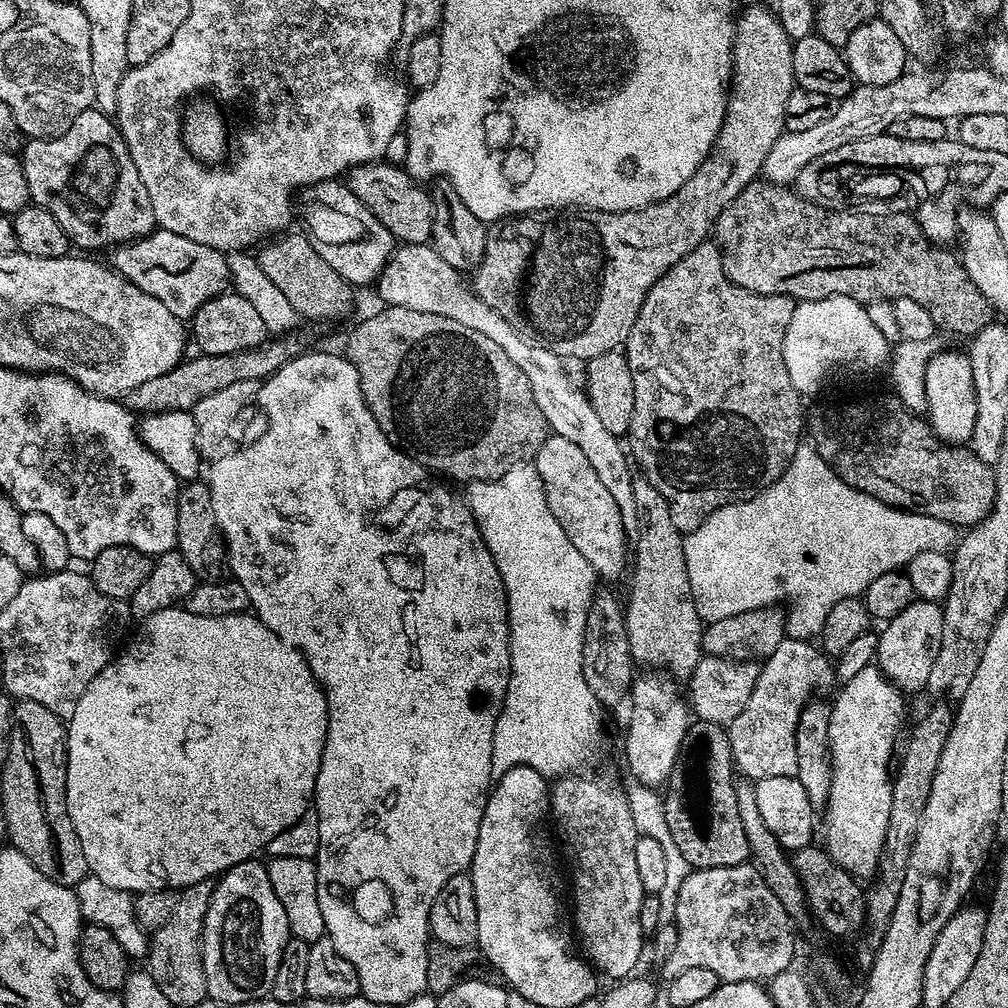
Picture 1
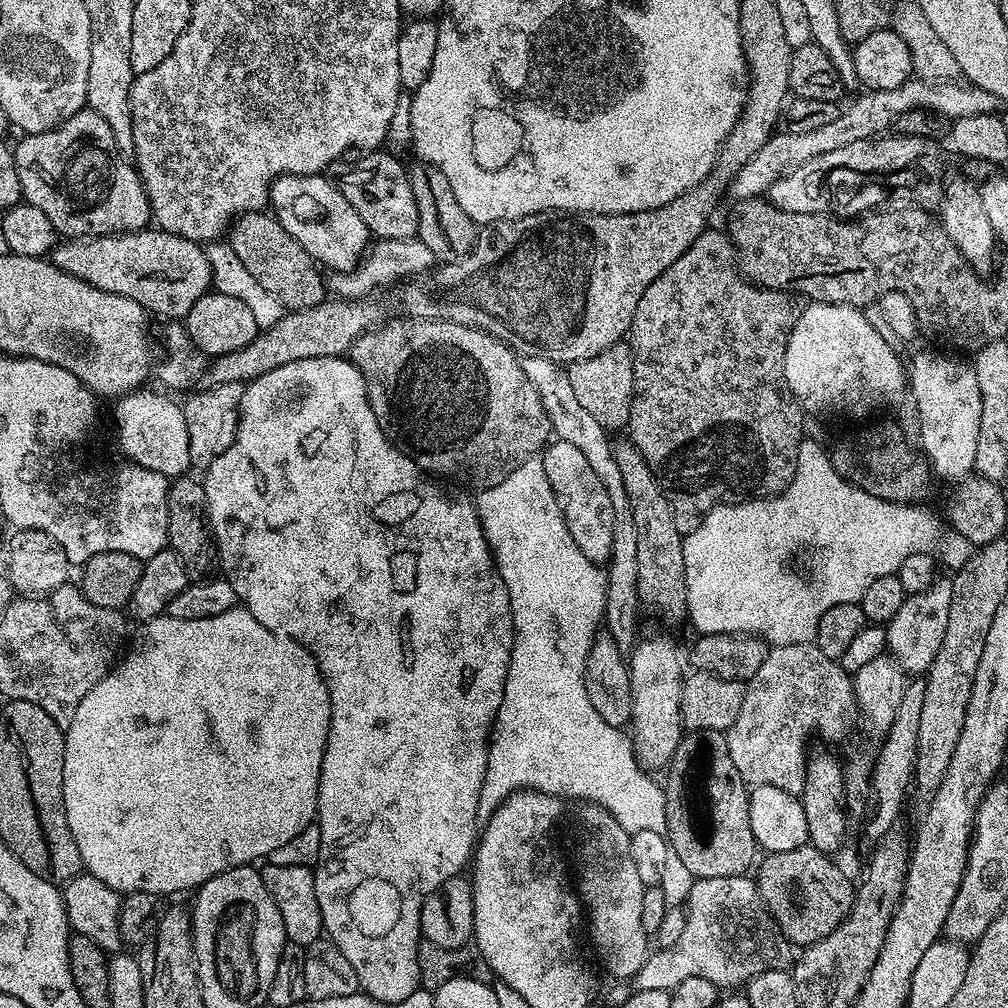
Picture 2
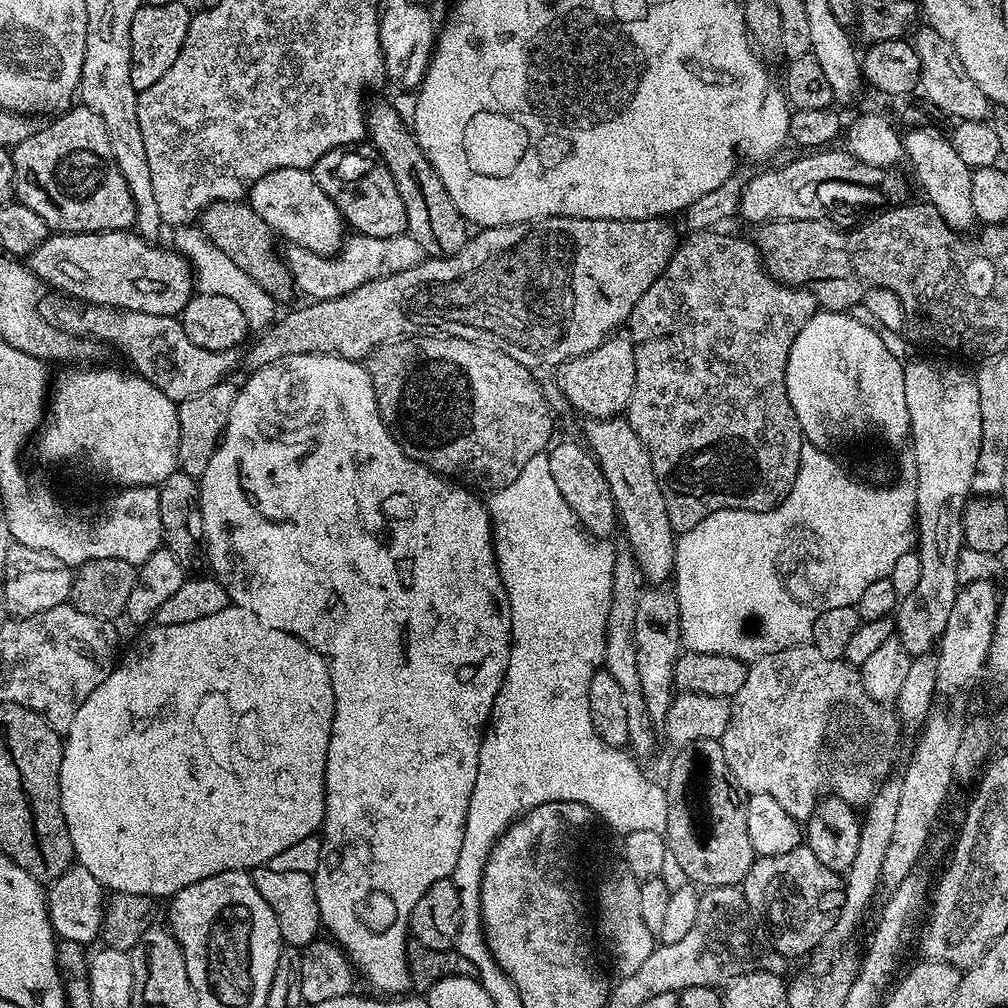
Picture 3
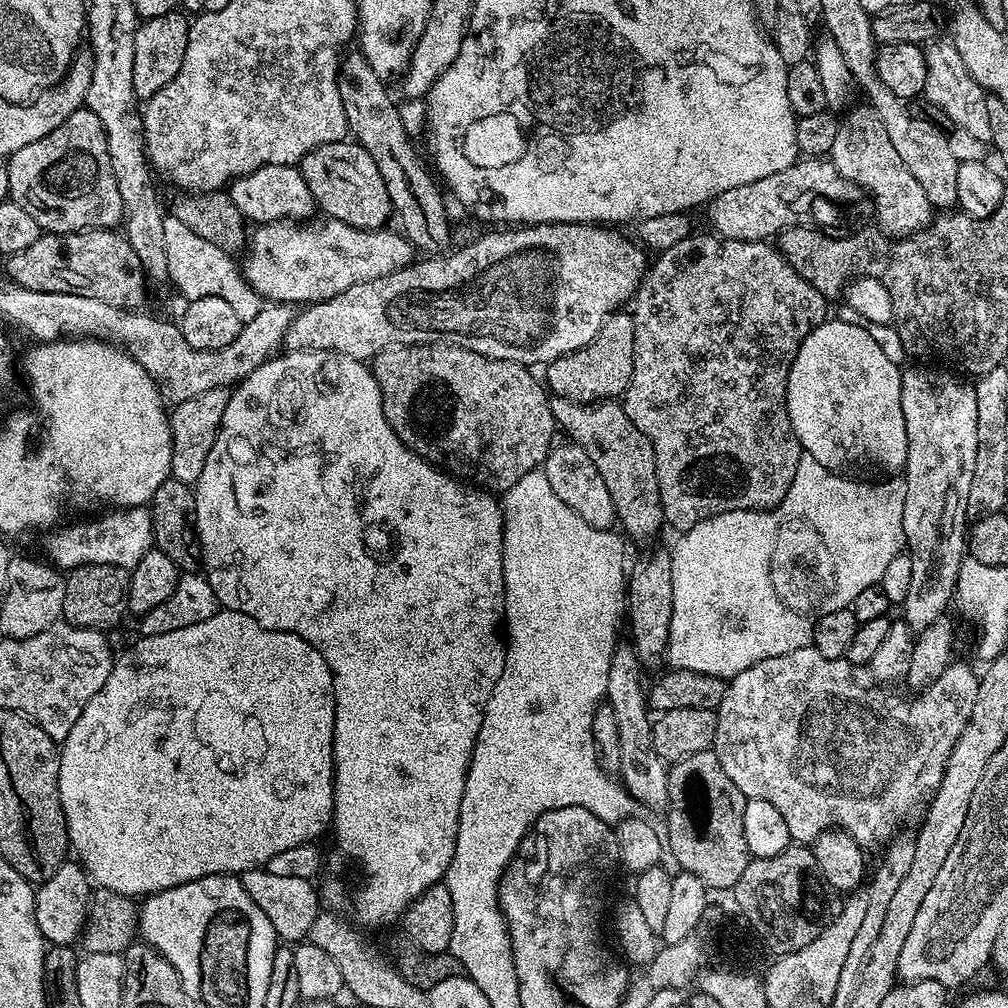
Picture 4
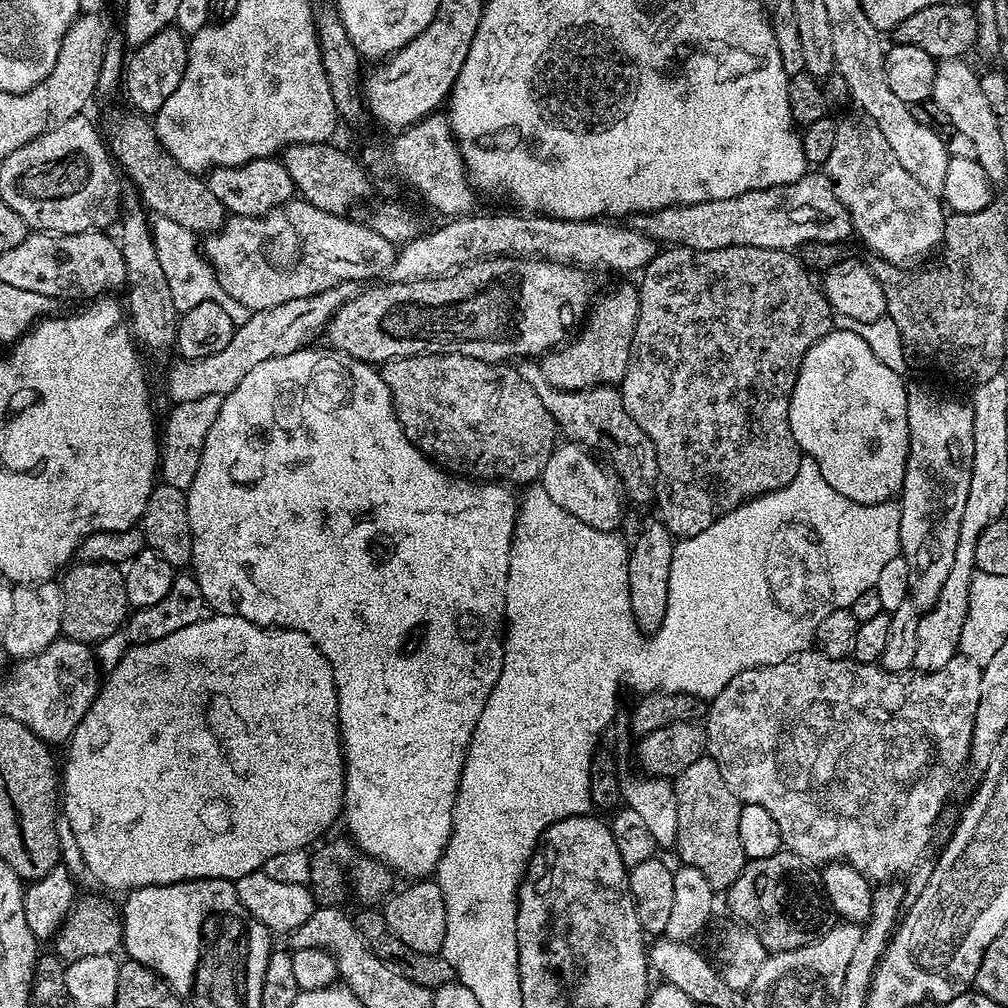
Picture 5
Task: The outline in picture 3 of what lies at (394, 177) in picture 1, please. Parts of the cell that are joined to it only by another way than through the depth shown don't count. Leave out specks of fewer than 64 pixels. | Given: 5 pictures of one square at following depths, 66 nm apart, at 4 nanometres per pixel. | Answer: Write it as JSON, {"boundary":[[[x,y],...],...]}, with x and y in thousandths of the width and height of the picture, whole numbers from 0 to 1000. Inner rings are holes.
{"boundary":[[[368,142],[347,143],[344,147],[332,147],[310,164],[310,176],[323,188],[327,200],[335,204],[341,213],[342,223],[350,231],[367,236],[391,236],[405,229],[403,204],[399,204],[399,195],[395,185],[391,183],[391,173],[379,161],[379,157]]]}

